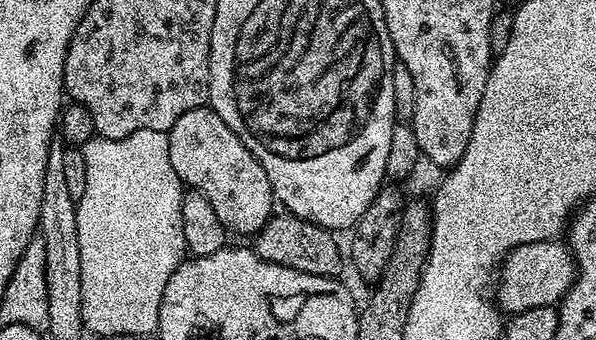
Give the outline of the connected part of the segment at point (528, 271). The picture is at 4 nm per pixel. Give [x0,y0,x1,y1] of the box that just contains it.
[496,240,576,315]

